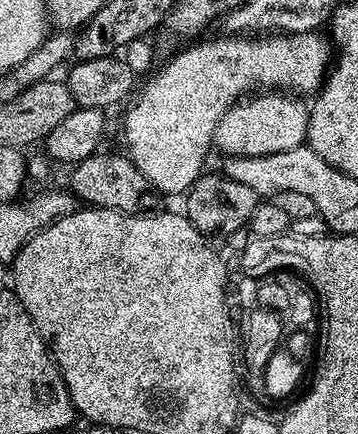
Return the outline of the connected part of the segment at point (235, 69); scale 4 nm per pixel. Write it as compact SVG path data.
M317 31L311 33L271 33L268 35L221 35L218 41L207 41L203 45L193 45L190 49L175 54L170 65L165 66L155 77L150 76L148 78L150 81L146 83L141 97L134 96L132 98L132 101L134 100L133 106L125 113L125 145L129 148L128 160L132 161L133 166L153 184L158 194L178 193L178 195L184 195L188 193L190 187L197 181L198 177L202 176L203 170L206 168L206 166L204 167L205 156L209 153L209 145L211 149L213 133L217 130L219 119L232 105L236 105L246 95L253 95L258 91L288 91L293 95L306 95L305 93L313 95L320 90L331 68L331 53L329 57L331 41L330 38L328 41L327 38L320 37L321 35Z

